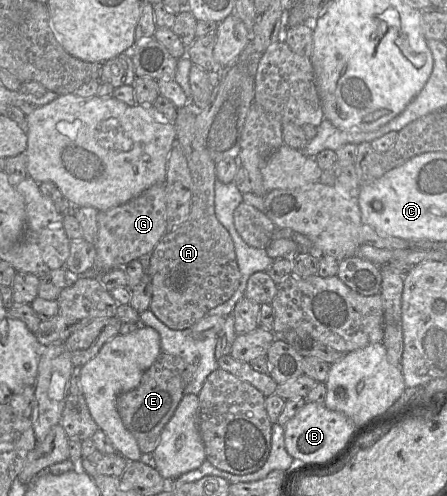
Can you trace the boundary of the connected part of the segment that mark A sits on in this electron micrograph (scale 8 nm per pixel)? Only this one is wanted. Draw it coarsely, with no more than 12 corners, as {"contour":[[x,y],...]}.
{"contour":[[189,101],[173,123],[190,214],[147,268],[150,310],[191,328],[241,279],[215,215],[215,162]]}

